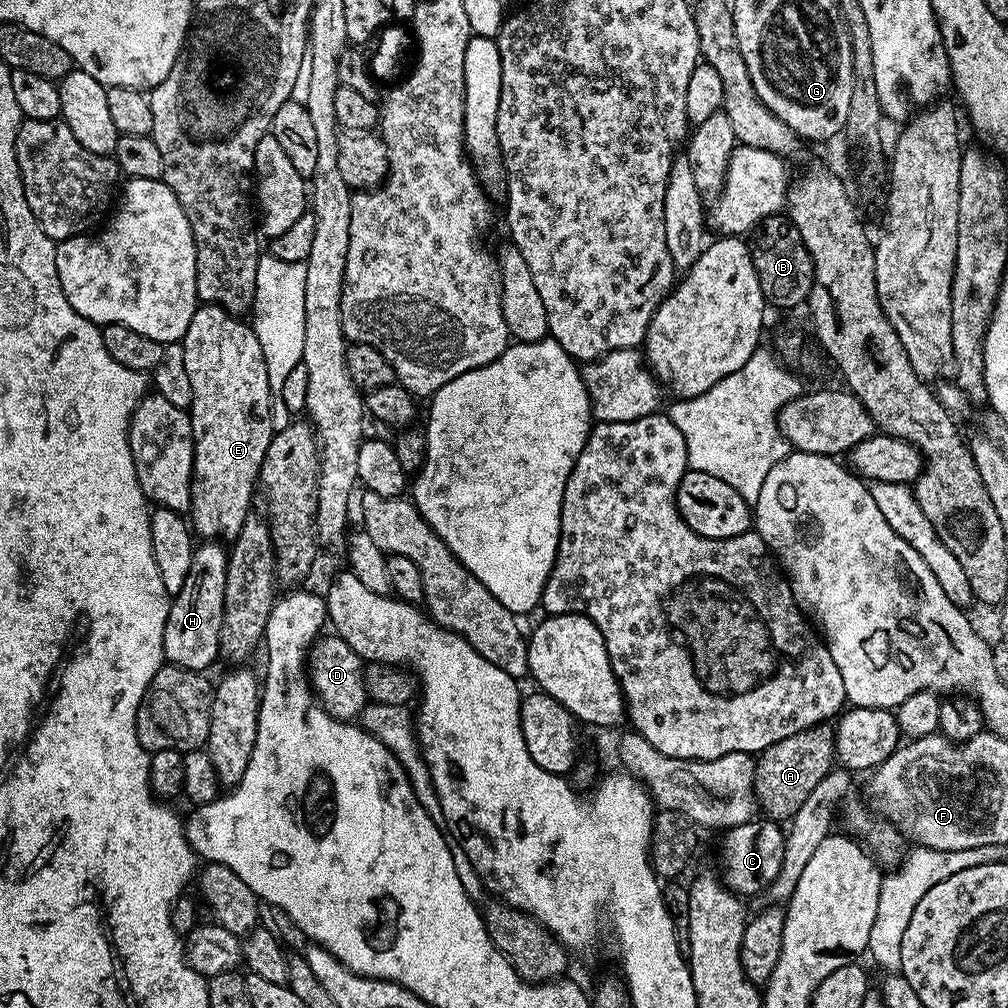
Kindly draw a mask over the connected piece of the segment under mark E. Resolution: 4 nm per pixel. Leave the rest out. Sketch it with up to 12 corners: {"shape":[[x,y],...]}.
{"shape":[[197,307],[182,343],[190,524],[231,542],[274,435],[251,323]]}

